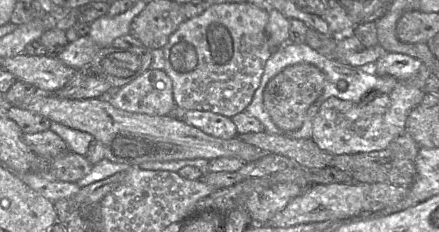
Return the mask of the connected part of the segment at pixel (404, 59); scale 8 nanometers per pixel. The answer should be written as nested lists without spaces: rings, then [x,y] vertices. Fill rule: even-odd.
[[[385,52],[371,66],[379,76],[391,75],[400,81],[410,80],[421,69],[423,63],[402,53]]]

